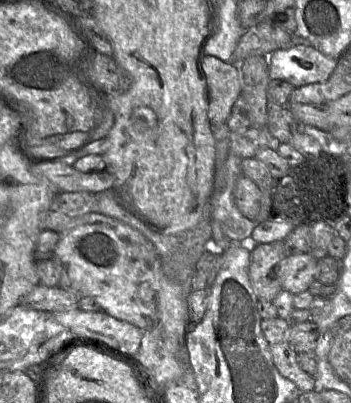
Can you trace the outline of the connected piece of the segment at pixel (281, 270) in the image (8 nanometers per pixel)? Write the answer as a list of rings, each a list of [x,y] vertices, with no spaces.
[[[310,254],[286,256],[275,268],[283,290],[293,295],[307,291],[318,278],[318,260]]]

